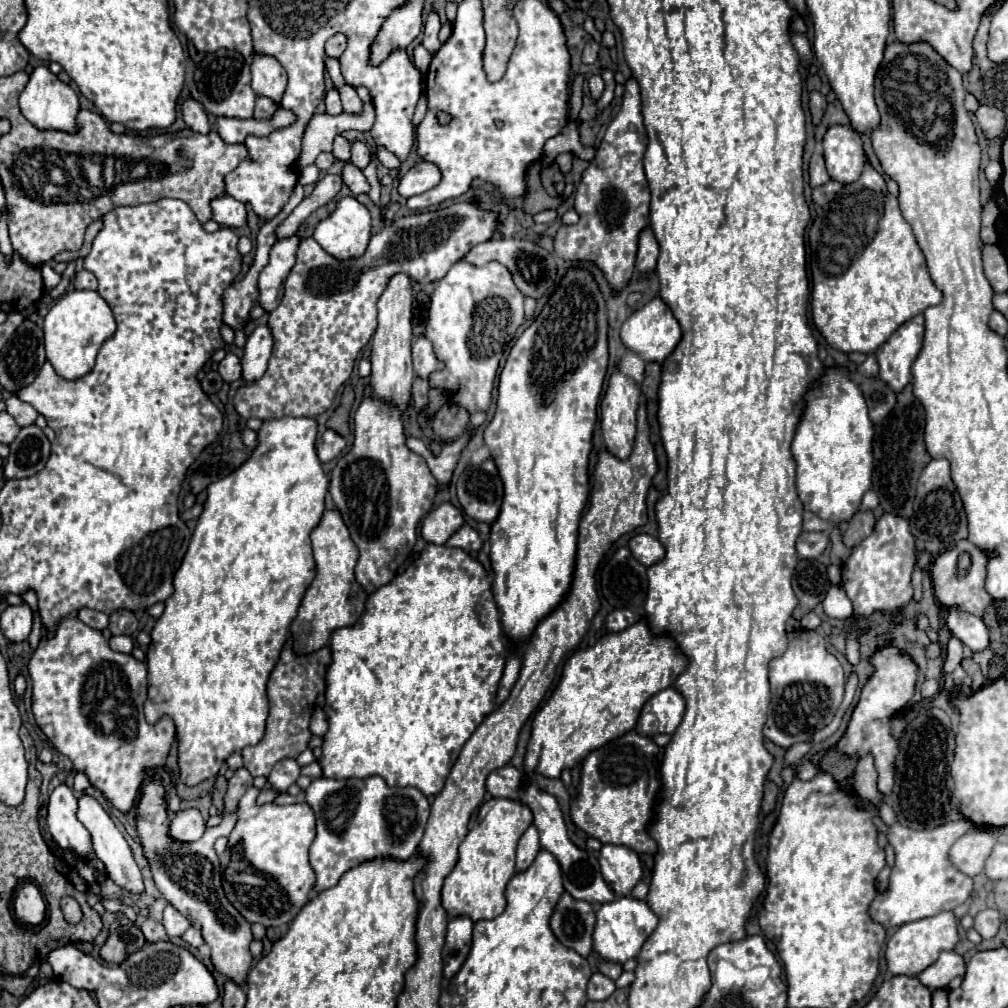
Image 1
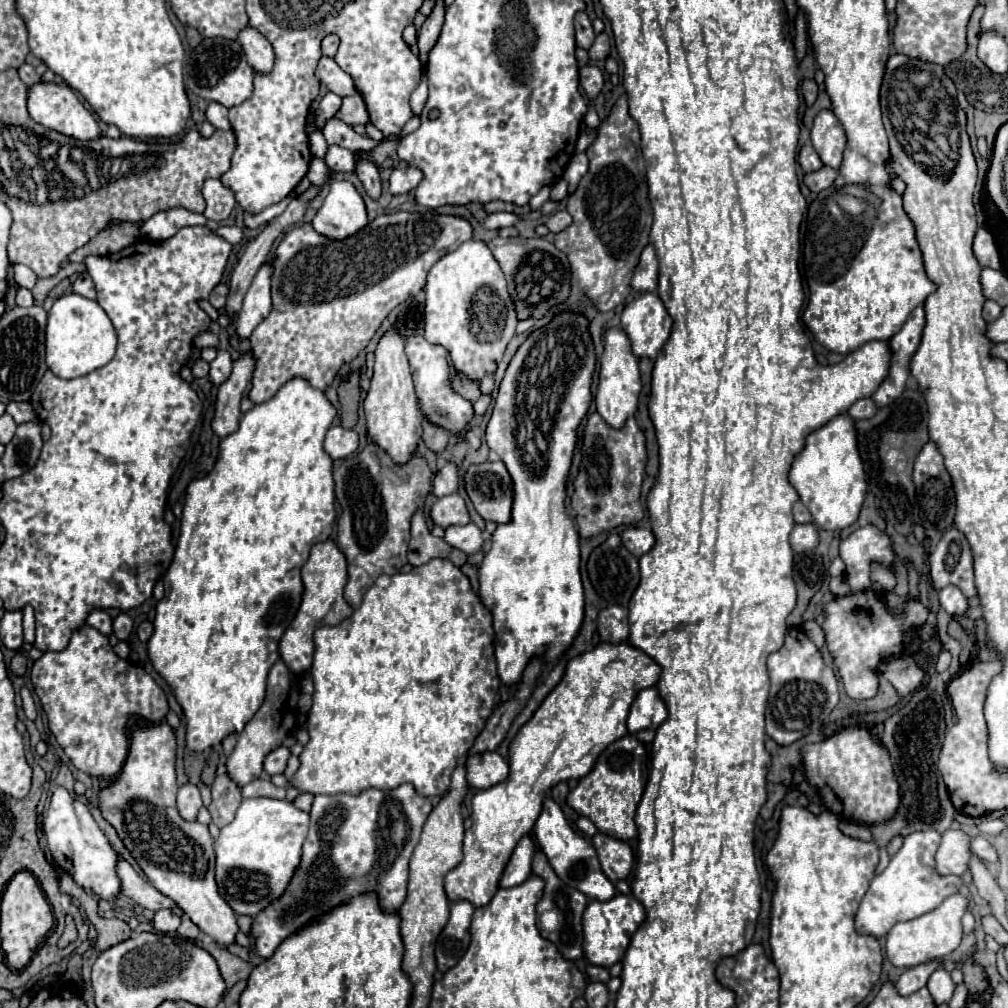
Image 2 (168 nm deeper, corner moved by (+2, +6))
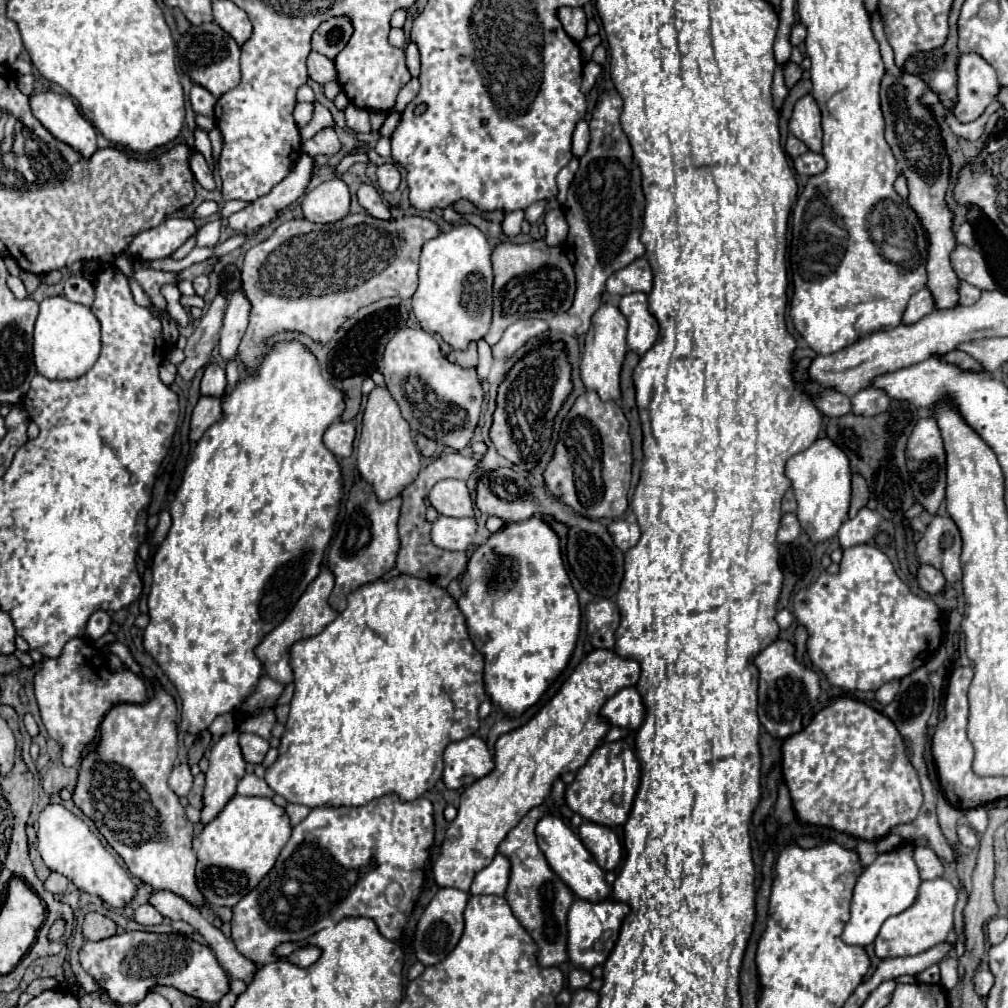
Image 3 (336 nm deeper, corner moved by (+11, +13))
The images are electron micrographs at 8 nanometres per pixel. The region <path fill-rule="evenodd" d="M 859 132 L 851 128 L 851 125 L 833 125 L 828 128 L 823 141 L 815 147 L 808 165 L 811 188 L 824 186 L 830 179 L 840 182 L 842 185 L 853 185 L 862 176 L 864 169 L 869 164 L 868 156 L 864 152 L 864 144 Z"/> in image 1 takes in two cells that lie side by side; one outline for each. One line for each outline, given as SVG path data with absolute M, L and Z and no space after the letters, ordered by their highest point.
M833 125L828 128L823 141L819 142L823 147L823 156L830 179L840 182L842 185L853 185L862 176L864 169L869 164L868 156L864 152L864 144L859 132L851 128L851 125Z
M818 143L813 151L807 171L810 175L810 186L814 189L827 184L830 181L830 176L825 165L822 145Z

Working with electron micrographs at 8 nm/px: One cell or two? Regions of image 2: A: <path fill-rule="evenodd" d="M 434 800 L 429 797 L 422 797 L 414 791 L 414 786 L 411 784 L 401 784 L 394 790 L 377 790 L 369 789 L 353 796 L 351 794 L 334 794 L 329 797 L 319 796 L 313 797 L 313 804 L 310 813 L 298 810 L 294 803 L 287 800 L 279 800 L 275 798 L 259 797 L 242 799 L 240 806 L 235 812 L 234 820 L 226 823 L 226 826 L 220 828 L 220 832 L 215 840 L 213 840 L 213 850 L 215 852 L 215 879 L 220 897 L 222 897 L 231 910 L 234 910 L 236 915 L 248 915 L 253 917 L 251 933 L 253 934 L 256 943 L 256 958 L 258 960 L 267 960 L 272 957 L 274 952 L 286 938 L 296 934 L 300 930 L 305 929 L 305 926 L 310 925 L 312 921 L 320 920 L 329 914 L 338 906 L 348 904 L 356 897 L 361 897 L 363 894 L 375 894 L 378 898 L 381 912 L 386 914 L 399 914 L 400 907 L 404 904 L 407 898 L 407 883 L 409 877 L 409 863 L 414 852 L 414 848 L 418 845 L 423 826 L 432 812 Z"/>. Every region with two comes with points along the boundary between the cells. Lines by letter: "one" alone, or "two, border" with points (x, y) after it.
A: two, border (309, 813), (300, 859), (289, 882), (278, 897), (252, 916)

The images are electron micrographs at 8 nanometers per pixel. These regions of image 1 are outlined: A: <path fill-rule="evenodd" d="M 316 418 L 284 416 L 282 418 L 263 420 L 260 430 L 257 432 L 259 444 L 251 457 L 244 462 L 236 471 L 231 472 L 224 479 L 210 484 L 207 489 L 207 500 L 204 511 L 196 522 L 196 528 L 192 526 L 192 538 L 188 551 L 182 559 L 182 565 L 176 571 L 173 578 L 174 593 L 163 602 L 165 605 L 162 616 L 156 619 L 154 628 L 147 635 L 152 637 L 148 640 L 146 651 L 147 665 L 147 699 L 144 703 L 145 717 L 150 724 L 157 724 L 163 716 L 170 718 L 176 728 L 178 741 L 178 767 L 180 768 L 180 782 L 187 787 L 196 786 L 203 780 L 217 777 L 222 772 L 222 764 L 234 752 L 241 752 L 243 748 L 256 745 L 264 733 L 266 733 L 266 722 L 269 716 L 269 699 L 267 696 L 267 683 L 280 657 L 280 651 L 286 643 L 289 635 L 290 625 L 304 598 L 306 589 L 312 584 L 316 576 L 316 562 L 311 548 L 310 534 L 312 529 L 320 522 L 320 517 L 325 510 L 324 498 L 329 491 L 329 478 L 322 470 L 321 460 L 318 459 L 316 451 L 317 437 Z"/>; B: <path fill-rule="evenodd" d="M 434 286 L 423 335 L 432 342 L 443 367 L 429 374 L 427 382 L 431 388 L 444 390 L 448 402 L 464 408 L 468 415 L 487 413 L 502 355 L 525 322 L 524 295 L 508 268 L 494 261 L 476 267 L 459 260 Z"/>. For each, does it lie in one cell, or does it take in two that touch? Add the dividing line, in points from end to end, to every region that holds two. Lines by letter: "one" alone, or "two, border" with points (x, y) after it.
A: one
B: one

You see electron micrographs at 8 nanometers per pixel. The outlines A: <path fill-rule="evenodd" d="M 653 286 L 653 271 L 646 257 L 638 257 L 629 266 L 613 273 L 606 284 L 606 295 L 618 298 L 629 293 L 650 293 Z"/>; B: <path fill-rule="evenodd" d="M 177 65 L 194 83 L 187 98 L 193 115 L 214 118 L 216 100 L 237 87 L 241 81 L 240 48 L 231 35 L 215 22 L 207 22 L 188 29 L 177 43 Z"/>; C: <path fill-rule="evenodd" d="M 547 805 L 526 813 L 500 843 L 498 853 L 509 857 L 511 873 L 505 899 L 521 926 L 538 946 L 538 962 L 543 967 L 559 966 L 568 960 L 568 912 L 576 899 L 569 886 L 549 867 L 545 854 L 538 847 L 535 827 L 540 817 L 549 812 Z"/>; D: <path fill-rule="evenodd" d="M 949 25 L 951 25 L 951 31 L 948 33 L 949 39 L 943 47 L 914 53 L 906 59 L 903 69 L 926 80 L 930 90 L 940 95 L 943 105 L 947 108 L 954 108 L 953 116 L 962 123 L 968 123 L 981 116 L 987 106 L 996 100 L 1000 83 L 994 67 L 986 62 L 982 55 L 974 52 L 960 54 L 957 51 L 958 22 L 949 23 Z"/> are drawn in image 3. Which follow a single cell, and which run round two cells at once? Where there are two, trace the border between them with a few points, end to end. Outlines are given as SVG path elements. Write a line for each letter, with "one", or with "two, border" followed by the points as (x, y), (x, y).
A: one
B: two, border (194, 84), (203, 86), (215, 100)
C: one
D: two, border (960, 54), (957, 63), (957, 99), (954, 107)

